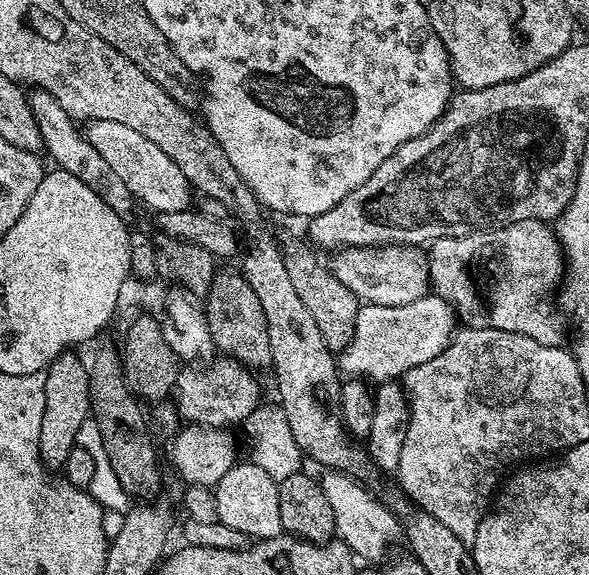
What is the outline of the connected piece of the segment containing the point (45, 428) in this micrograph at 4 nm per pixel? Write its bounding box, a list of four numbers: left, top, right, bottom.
[39,351,91,469]

